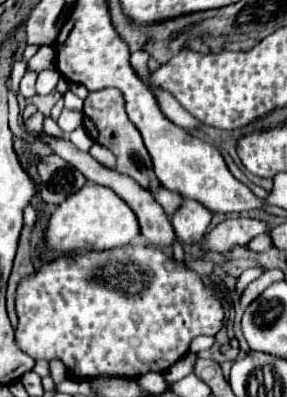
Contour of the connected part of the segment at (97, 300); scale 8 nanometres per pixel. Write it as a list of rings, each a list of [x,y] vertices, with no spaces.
[[[126,245],[118,247],[114,251],[102,251],[102,253],[82,253],[82,255],[66,255],[58,257],[48,265],[42,265],[38,273],[28,275],[20,281],[18,293],[16,293],[16,313],[18,313],[18,327],[16,327],[16,345],[20,351],[28,353],[34,359],[62,359],[68,367],[70,377],[74,379],[92,379],[96,375],[122,375],[122,377],[140,377],[148,371],[158,371],[164,373],[168,367],[172,367],[178,359],[182,359],[188,353],[188,345],[196,335],[216,335],[222,327],[224,321],[224,309],[220,301],[212,295],[210,289],[206,289],[200,281],[200,277],[188,269],[182,263],[176,263],[174,259],[166,257],[160,249],[156,247],[144,247],[144,245]]]

